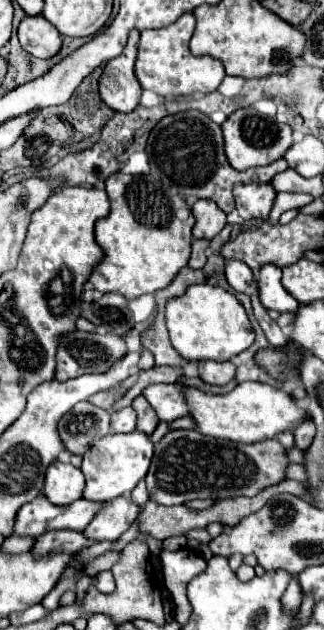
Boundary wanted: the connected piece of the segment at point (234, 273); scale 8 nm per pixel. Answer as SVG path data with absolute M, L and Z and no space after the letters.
M226 259L224 273L226 273L228 283L240 293L246 293L248 287L254 283L254 275L252 275L250 267L246 267L246 263L242 263L238 259Z

